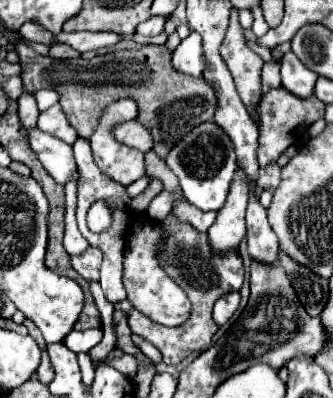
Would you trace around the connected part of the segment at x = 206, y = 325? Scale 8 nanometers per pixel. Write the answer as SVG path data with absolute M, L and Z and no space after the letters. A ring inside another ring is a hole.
M166 217L164 227L166 227L166 239L160 251L160 263L164 265L168 275L174 277L174 281L178 281L182 289L186 289L186 295L192 303L192 313L186 323L178 327L164 327L156 325L140 311L132 309L132 313L128 315L128 325L134 335L140 335L142 339L150 341L162 353L166 365L178 365L190 353L206 351L210 347L212 335L218 331L218 325L212 321L212 305L224 293L238 291L242 287L244 269L238 253L230 253L228 257L216 257L214 253L210 253L206 233L196 233L196 229L176 221L174 217Z

